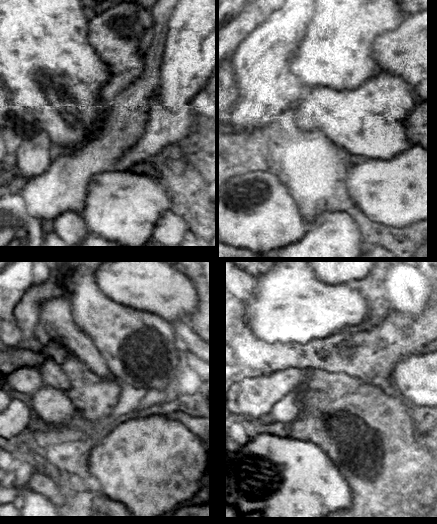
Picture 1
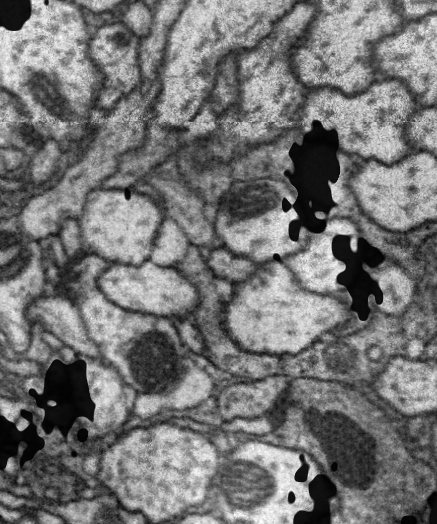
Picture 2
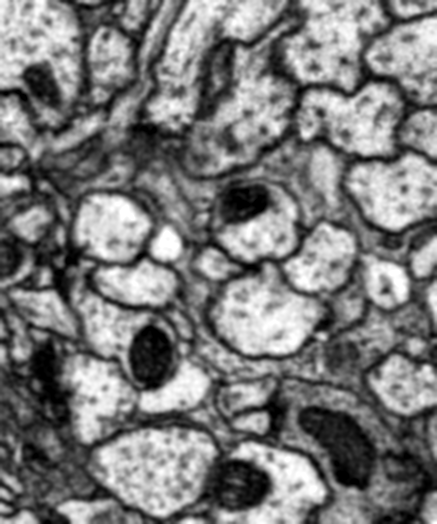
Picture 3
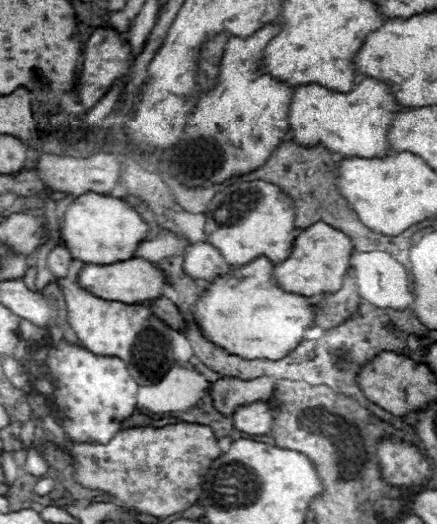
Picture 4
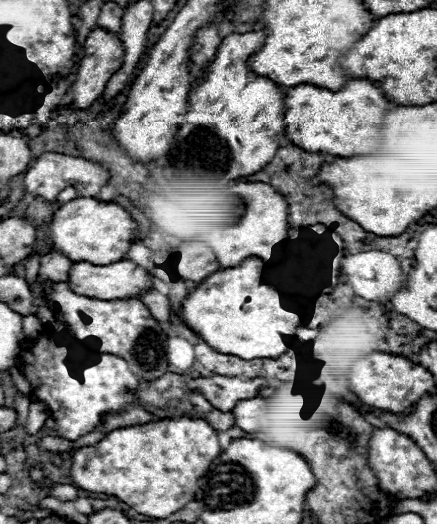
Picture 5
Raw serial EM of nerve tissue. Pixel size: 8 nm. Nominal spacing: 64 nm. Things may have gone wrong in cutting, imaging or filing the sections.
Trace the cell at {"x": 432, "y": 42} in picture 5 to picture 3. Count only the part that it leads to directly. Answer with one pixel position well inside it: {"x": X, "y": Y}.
{"x": 422, "y": 55}

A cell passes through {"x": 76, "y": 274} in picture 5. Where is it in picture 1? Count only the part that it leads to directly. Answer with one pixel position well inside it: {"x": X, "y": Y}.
{"x": 143, "y": 283}

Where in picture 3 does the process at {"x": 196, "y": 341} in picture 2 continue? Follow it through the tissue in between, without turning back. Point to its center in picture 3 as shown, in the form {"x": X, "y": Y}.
{"x": 185, "y": 329}

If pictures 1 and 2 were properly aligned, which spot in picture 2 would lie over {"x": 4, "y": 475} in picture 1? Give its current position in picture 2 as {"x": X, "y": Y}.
{"x": 14, "y": 483}

